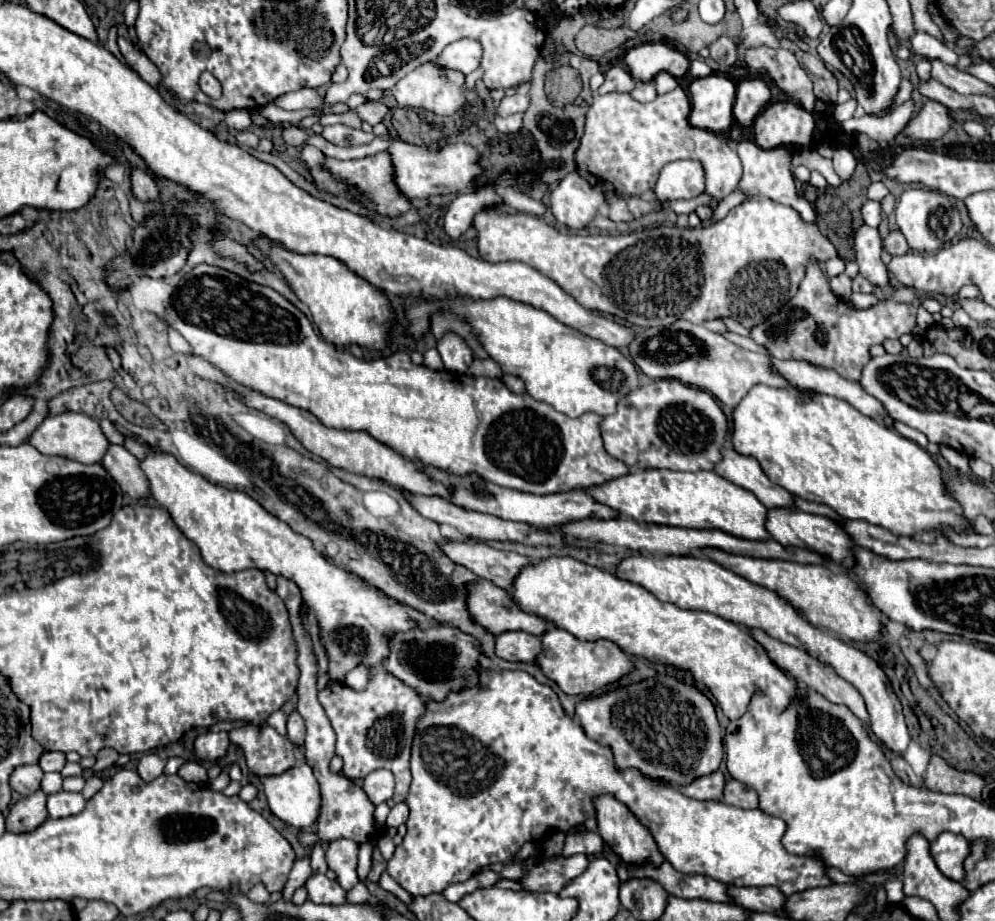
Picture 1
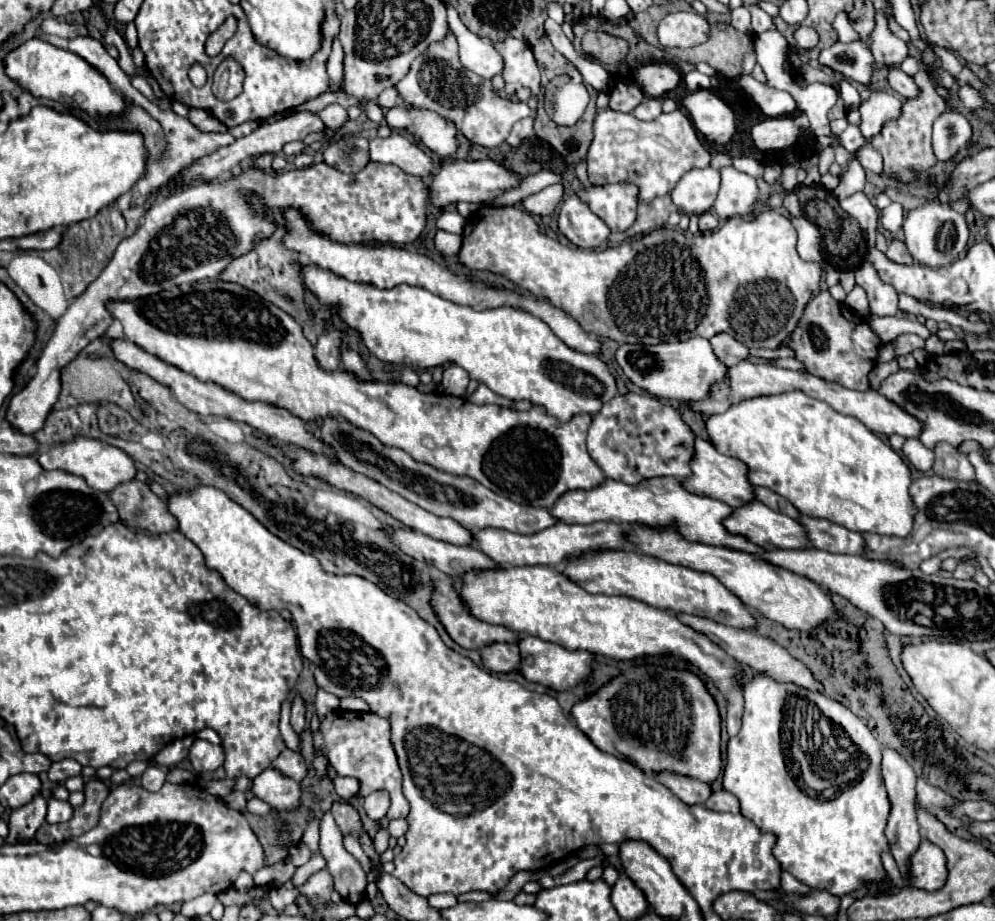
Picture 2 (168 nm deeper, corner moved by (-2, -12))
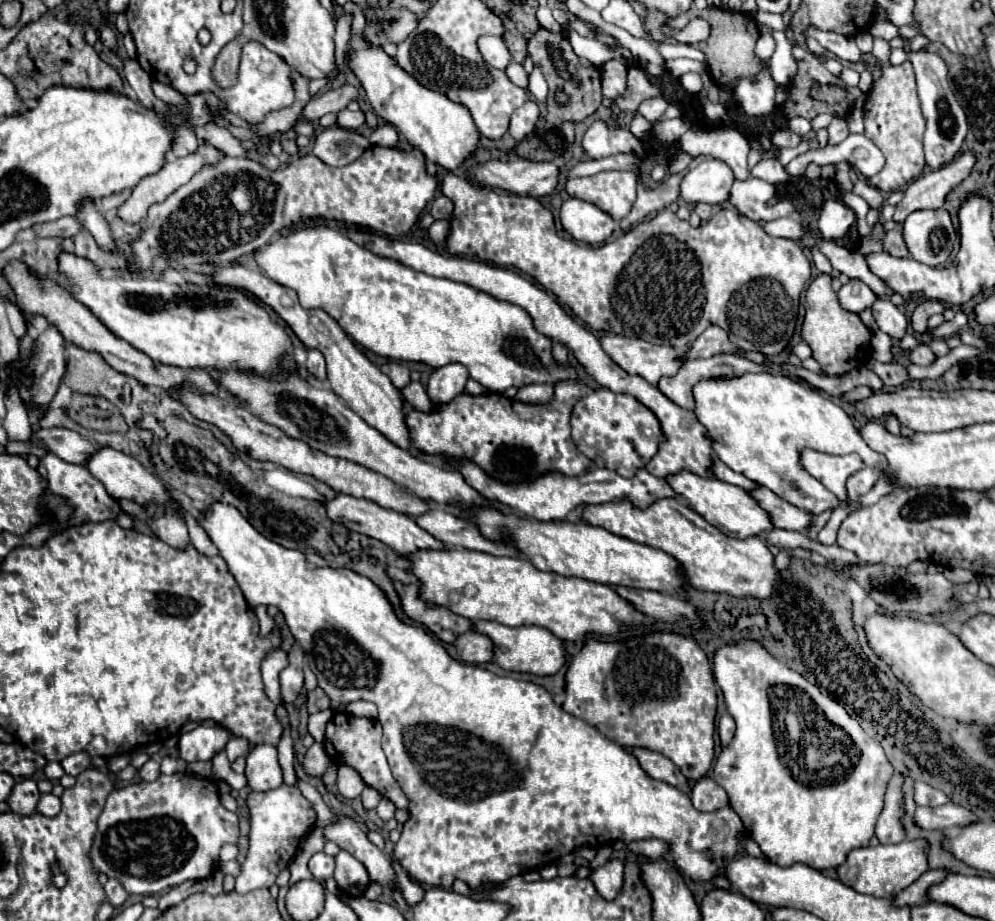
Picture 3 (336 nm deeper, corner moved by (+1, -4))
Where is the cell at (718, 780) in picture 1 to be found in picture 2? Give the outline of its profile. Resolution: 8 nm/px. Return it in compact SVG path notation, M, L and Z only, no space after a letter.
M663 771L657 775L657 779L659 779L659 783L663 783L667 789L671 789L687 805L703 805L713 793L709 783L703 783L703 781L697 781L691 777L683 777L677 773Z

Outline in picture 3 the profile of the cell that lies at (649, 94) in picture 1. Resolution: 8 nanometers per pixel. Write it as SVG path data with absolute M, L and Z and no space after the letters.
M652 97L652 99L646 99L640 107L638 107L638 113L644 115L650 123L656 123L656 121L662 121L664 119L664 111L668 107L668 101L662 99L662 97Z

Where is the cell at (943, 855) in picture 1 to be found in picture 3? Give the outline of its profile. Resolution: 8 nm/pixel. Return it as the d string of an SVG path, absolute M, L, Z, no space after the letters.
M902 841L896 845L876 845L876 847L862 847L852 849L848 853L846 863L836 867L838 879L852 887L858 893L874 895L874 897L894 897L900 891L904 891L908 885L912 885L924 871L928 871L926 861L926 841Z

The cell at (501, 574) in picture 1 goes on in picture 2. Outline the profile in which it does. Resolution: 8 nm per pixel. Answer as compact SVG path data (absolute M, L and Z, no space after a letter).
M385 527L385 531L393 537L393 543L397 543L403 553L435 565L449 577L459 577L463 575L463 571L487 571L487 567L499 567L499 563L487 559L487 555L483 555L483 551L473 545L457 547L413 529L391 531L389 527Z

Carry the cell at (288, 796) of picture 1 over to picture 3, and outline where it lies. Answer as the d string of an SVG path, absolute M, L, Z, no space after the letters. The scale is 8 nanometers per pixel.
M254 745L246 755L248 785L252 791L268 791L282 785L282 769L278 763L278 751L272 745Z

